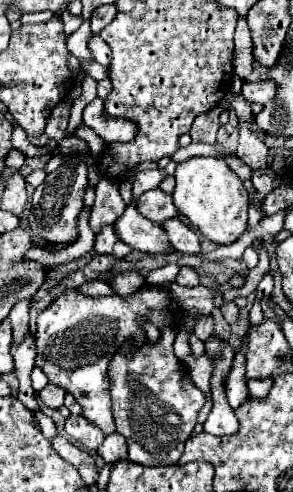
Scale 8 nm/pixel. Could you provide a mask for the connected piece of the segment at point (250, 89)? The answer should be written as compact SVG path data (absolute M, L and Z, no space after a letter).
M245 82L243 84L243 98L247 102L257 102L257 104L267 104L269 100L273 100L275 94L275 86L273 82Z

